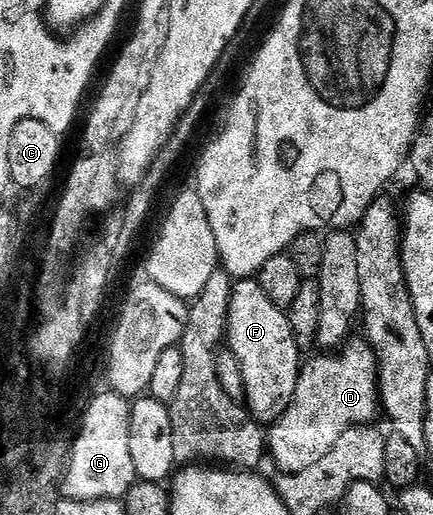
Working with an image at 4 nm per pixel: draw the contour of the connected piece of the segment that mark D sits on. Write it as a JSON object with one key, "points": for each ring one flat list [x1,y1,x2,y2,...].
{"points":[[351,338,338,350,330,354,319,354,311,361,306,361,305,374,300,375,297,382,297,390,289,402,289,406,280,414,278,420,274,421,269,428,269,456,279,463,280,473,294,473,305,470,315,462,320,462,325,454,333,448,337,438,341,437,343,431,349,430,355,425,370,425,374,416,381,412,379,395,379,378,375,362,375,352,371,349,366,339]]}

